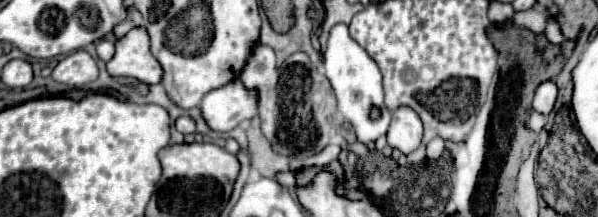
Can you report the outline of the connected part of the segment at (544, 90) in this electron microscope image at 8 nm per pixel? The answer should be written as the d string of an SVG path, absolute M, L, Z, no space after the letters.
M542 82L538 86L538 92L534 96L534 110L548 116L556 104L556 96L558 96L558 88L554 82Z

